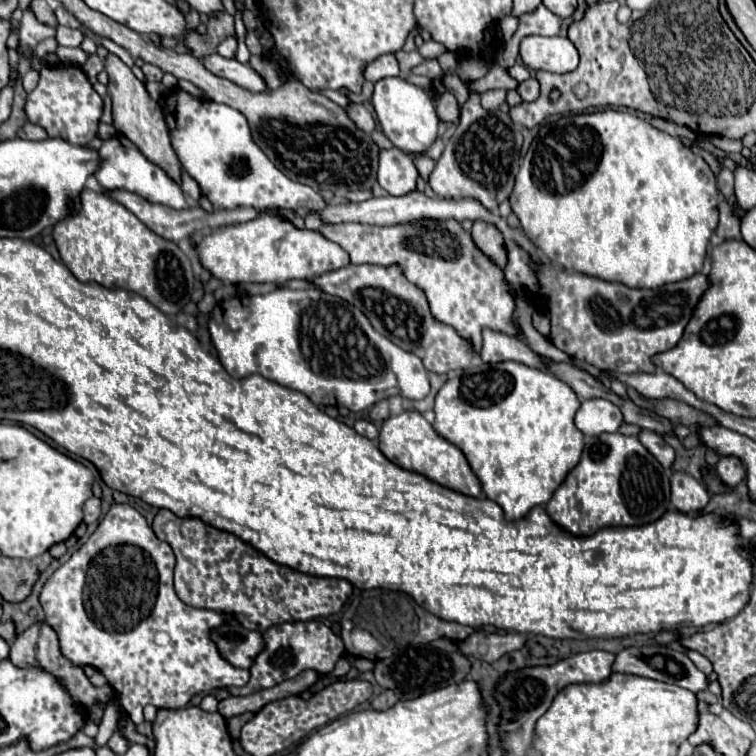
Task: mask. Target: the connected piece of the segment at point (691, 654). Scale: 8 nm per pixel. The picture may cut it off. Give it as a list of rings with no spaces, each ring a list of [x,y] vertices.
[[[687,651],[687,657],[703,671],[703,673],[707,673],[707,675],[711,675],[713,673],[713,665],[711,665],[711,661],[707,659],[707,657],[703,657],[701,653],[697,653],[697,651]]]

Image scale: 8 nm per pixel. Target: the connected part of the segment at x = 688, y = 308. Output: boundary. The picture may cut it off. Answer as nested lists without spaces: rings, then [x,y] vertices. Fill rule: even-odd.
[[[549,261],[539,273],[541,291],[551,315],[553,345],[573,359],[601,371],[613,373],[653,373],[653,357],[679,345],[701,297],[711,287],[705,273],[663,285],[659,289],[631,289],[575,271],[555,269]]]

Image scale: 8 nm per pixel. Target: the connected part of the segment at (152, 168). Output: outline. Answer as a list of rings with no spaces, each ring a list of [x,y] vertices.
[[[113,135],[111,139],[107,139],[103,143],[103,147],[99,151],[103,151],[103,155],[107,155],[107,163],[103,163],[103,167],[99,167],[99,171],[95,173],[95,179],[97,179],[99,187],[103,189],[103,193],[125,189],[125,191],[131,191],[131,193],[147,199],[149,203],[159,203],[159,205],[165,205],[171,209],[187,207],[185,193],[181,191],[181,187],[175,181],[171,181],[161,167],[147,161],[143,157],[143,153],[125,135]]]

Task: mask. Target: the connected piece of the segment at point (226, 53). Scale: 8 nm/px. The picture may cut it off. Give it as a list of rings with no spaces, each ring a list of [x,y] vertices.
[[[227,37],[219,43],[217,47],[217,53],[223,55],[223,57],[233,57],[235,55],[235,49],[237,49],[237,39],[235,37]]]

